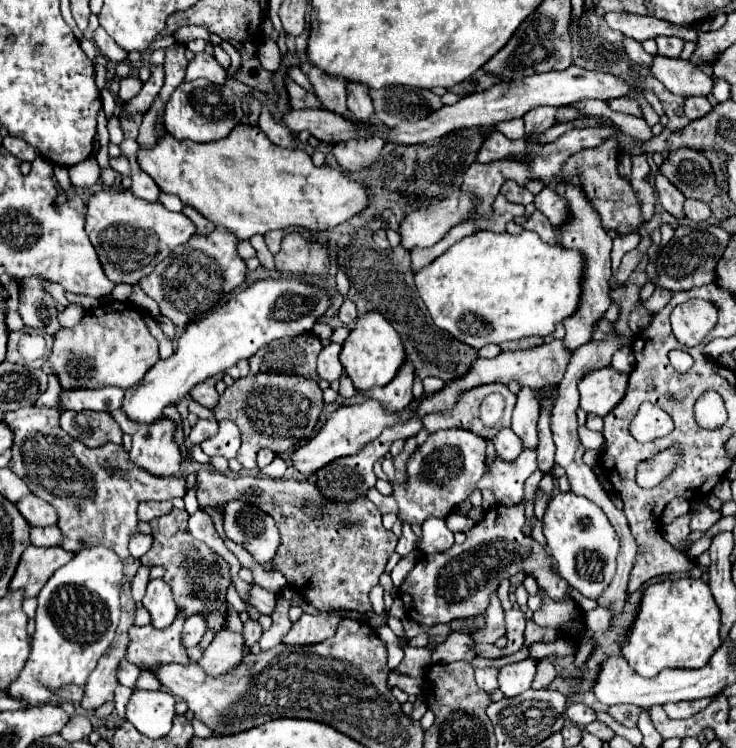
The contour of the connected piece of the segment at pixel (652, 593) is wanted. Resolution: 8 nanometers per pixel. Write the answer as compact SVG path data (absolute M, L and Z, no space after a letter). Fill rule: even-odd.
M696 578L662 580L642 592L632 626L620 642L622 656L640 676L656 676L664 668L702 668L720 646L720 610L710 586Z

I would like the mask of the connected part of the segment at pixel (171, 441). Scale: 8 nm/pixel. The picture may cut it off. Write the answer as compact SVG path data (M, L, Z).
M122 410L112 412L122 432L132 436L132 462L156 476L172 476L180 470L182 454L176 442L178 426L174 420L164 418L152 426L136 426L124 418Z

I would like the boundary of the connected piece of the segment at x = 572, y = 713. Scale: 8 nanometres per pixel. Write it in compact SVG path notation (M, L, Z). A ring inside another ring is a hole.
M570 704L568 710L566 710L566 716L578 728L582 728L582 726L586 726L586 724L596 720L594 710L590 706L586 706L586 704Z

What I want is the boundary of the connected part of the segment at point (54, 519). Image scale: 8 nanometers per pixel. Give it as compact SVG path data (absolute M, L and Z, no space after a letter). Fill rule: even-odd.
M28 496L28 498L22 498L16 508L20 510L20 514L28 520L30 526L56 526L58 524L58 514L56 510L40 500L38 496Z

